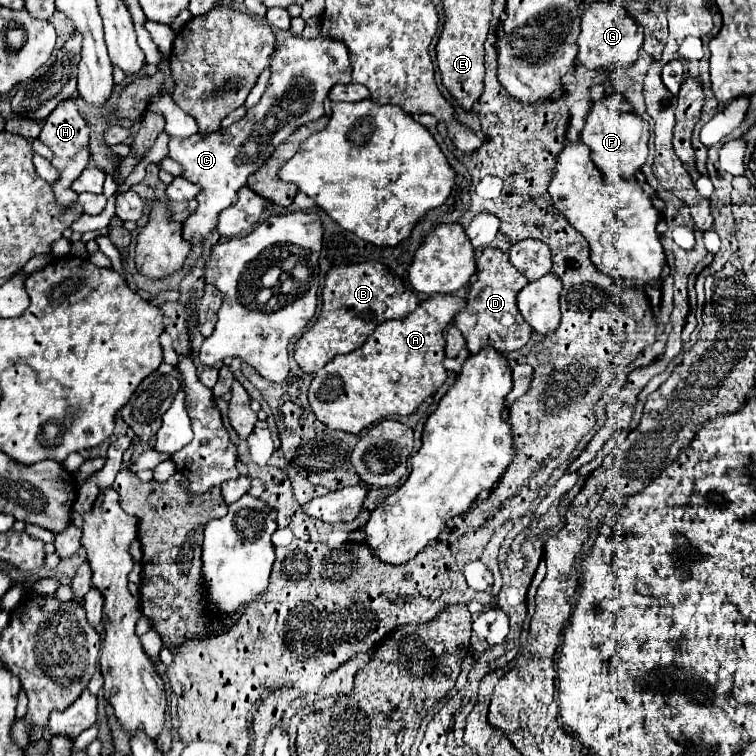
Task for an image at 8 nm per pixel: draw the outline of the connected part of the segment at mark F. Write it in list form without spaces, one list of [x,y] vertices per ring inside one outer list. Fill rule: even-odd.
[[[610,95],[592,105],[580,141],[590,147],[590,157],[606,181],[628,181],[648,157],[648,123],[632,111],[622,95]]]

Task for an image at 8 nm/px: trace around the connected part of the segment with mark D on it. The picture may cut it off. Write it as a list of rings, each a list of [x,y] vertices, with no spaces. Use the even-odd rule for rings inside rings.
[[[484,249],[478,257],[478,277],[470,285],[468,301],[462,313],[456,315],[454,323],[462,331],[466,339],[466,347],[470,353],[478,353],[484,345],[492,345],[500,353],[516,351],[524,347],[532,335],[532,327],[522,319],[516,307],[516,295],[528,283],[526,277],[518,269],[512,267],[506,251],[500,249]]]

